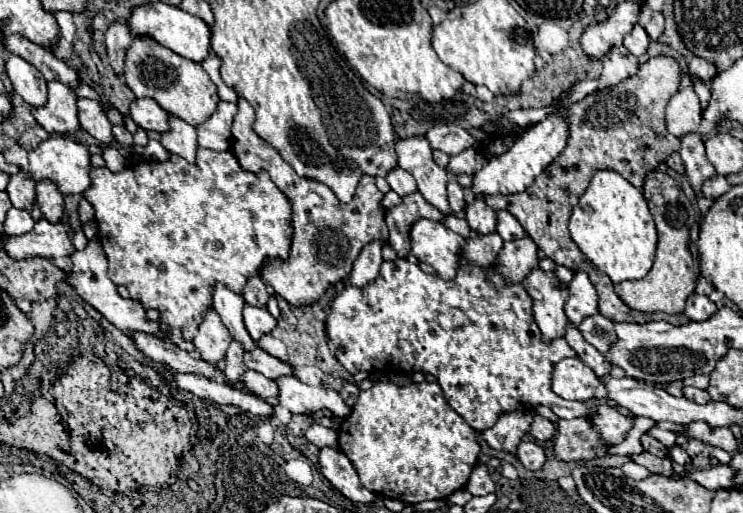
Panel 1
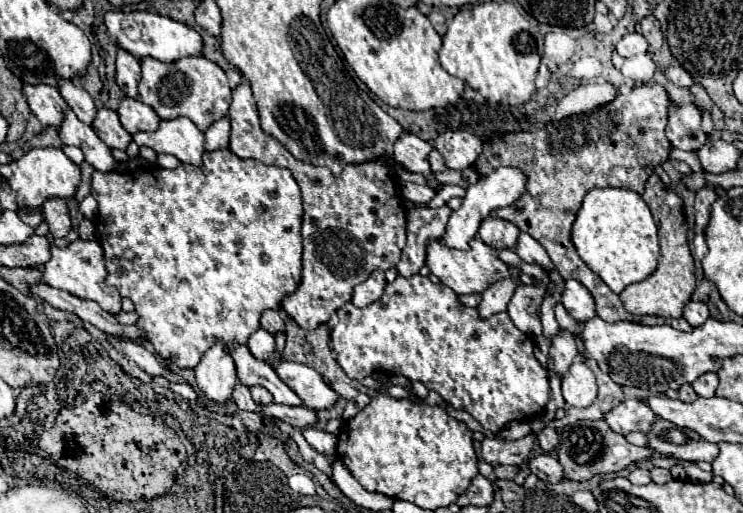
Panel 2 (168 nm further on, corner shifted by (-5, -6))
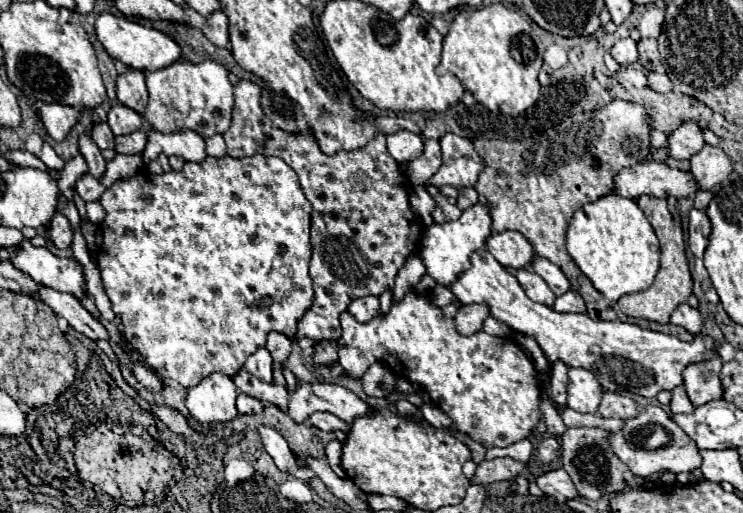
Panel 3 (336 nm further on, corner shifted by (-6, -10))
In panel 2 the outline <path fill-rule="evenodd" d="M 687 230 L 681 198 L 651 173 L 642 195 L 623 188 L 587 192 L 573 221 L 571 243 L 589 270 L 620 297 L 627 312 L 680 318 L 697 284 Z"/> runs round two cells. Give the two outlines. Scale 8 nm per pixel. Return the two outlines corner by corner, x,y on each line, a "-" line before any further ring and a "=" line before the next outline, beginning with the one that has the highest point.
651,173
645,183
642,198
647,203
655,224
657,224
660,245
659,265
649,278
627,286
618,296
623,302
625,310
630,314
680,318
683,307
691,301
691,295
697,284
694,274
693,252
687,241
688,224
684,216
683,202
673,189
665,187
655,173
=
595,188
587,192
573,221
571,243
589,270
597,274
617,295
621,294
627,286
649,278
659,265
660,245
657,224
642,195
633,190

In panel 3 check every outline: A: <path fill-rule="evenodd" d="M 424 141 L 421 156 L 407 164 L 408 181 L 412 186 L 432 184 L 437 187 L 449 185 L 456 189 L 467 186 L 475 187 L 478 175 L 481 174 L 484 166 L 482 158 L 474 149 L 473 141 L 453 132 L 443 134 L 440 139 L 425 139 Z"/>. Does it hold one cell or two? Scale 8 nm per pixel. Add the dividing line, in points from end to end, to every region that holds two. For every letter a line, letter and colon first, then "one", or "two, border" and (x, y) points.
A: two, border (439, 139), (441, 164), (425, 183)

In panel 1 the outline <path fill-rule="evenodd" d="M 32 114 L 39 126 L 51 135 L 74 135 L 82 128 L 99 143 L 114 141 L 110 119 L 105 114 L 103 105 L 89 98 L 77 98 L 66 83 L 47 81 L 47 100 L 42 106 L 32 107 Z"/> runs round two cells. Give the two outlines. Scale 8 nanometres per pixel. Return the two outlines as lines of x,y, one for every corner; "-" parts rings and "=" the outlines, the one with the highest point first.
47,81
47,100
42,106
32,107
32,114
39,126
51,135
74,135
81,128
77,116
78,99
66,83
=
89,98
77,101
77,116
82,129
94,136
99,143
112,143
114,136
110,119
105,114
103,105

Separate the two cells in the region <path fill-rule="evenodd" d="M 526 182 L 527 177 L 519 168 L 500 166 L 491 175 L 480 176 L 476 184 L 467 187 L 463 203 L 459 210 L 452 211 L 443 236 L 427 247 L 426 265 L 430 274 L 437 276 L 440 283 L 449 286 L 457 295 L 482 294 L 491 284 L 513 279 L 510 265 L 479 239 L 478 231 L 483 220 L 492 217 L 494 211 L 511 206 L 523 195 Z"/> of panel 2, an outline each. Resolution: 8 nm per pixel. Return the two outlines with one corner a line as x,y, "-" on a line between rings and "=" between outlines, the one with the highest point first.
500,166
492,171
491,175
480,176
476,184
470,185
466,189
465,197
462,198
463,203
459,210
452,211
449,218
449,223
444,229
444,234
441,236
441,242
449,248
456,250
470,250
470,241
478,237
479,227
483,220
487,217
492,217
494,211
498,208
511,206
525,192
525,183
527,177
519,168
=
479,237
470,241
470,250
467,251
449,248
441,239
433,240
427,247
426,265
431,270
430,274
437,276
440,283
449,286
457,295
482,294
491,284
513,279
510,265
498,258
494,249
484,244

